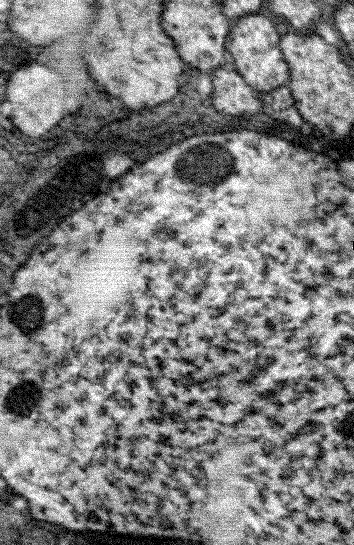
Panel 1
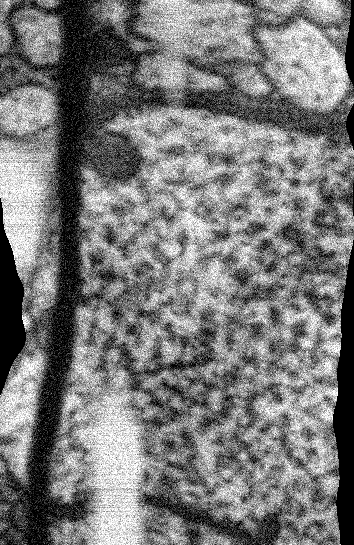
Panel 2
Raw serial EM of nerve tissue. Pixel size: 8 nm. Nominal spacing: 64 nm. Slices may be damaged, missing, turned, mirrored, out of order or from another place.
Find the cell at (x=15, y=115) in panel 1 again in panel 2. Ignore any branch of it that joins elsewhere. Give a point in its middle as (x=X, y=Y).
(x=25, y=110)

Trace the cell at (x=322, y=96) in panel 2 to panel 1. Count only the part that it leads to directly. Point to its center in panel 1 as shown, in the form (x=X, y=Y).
(x=320, y=87)

